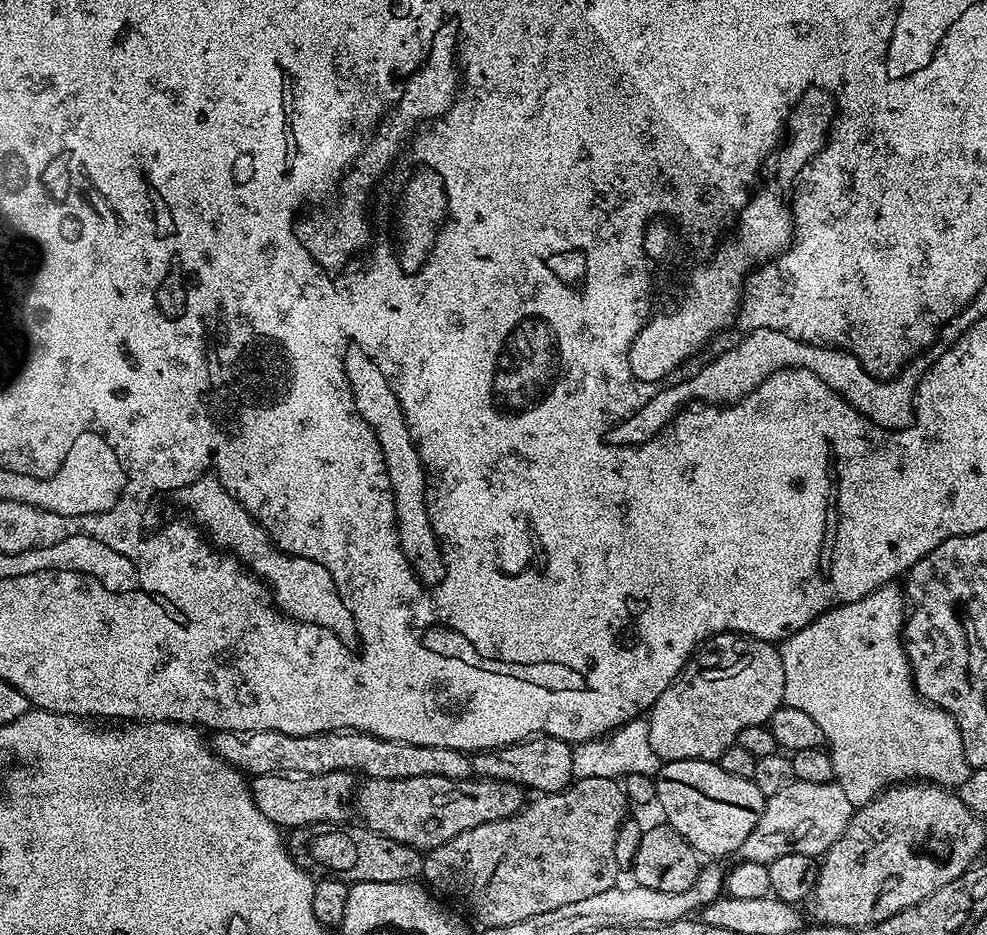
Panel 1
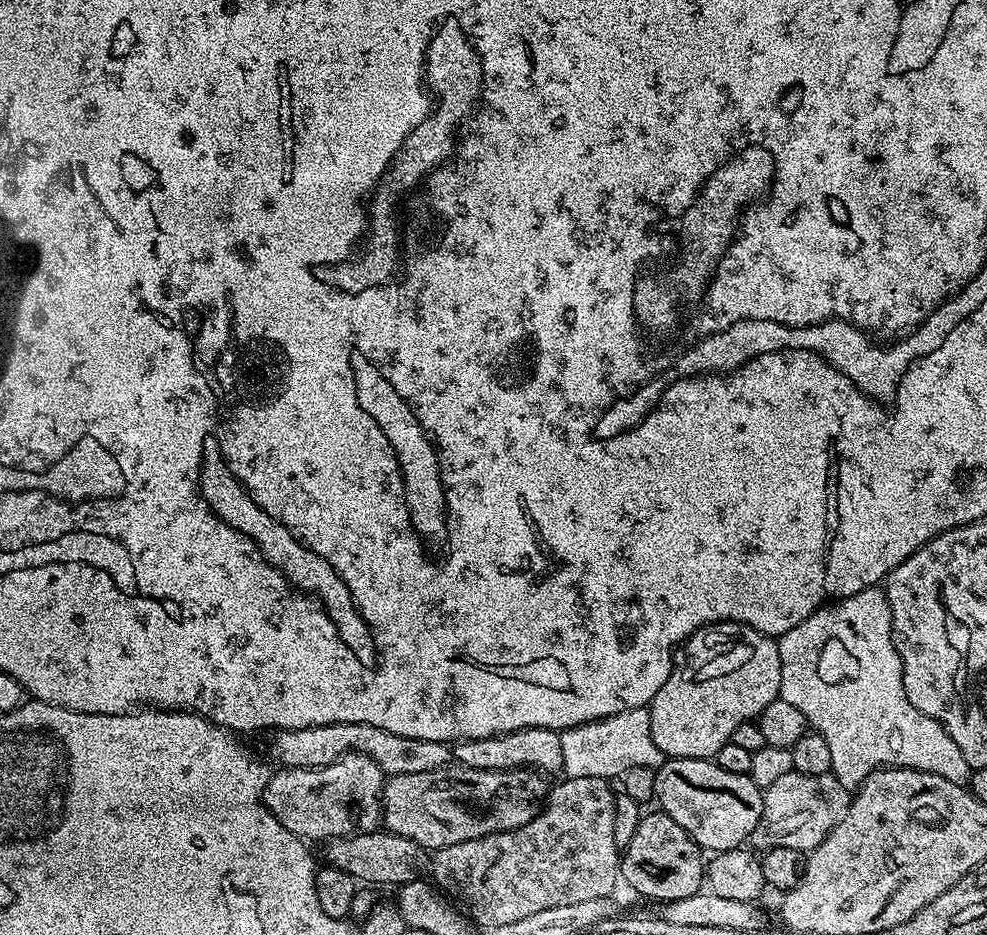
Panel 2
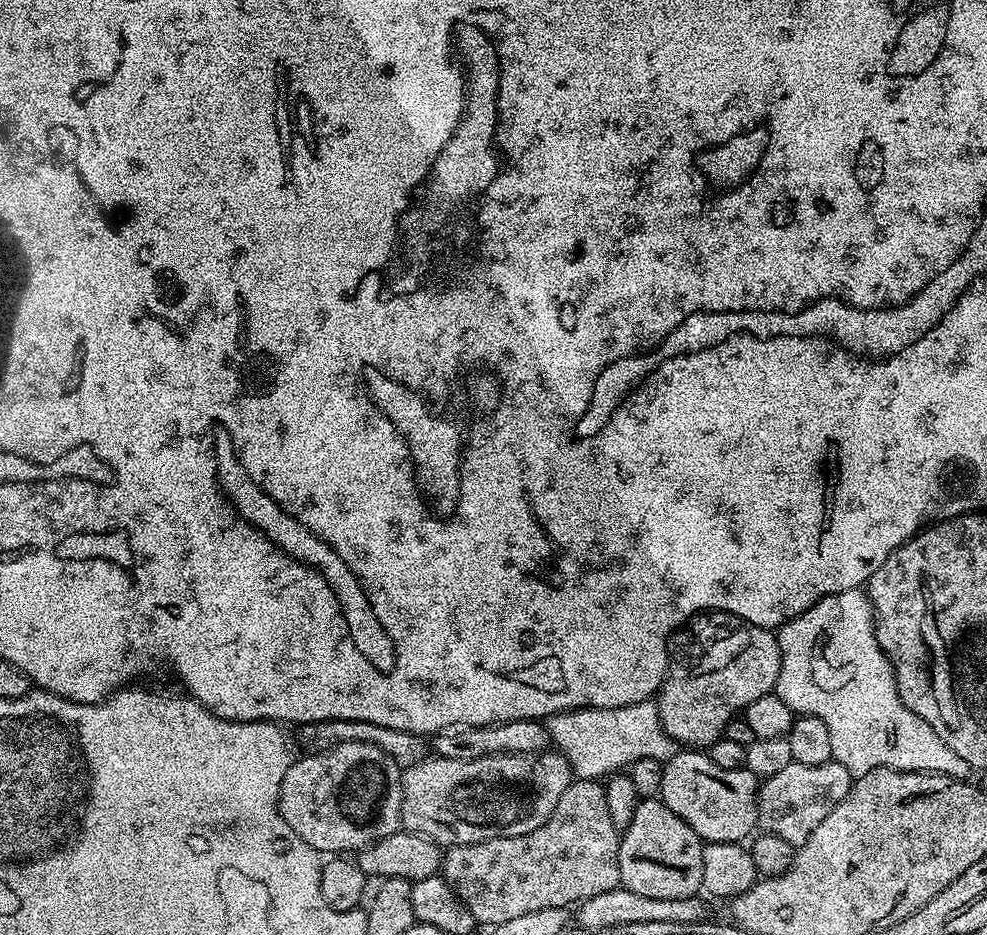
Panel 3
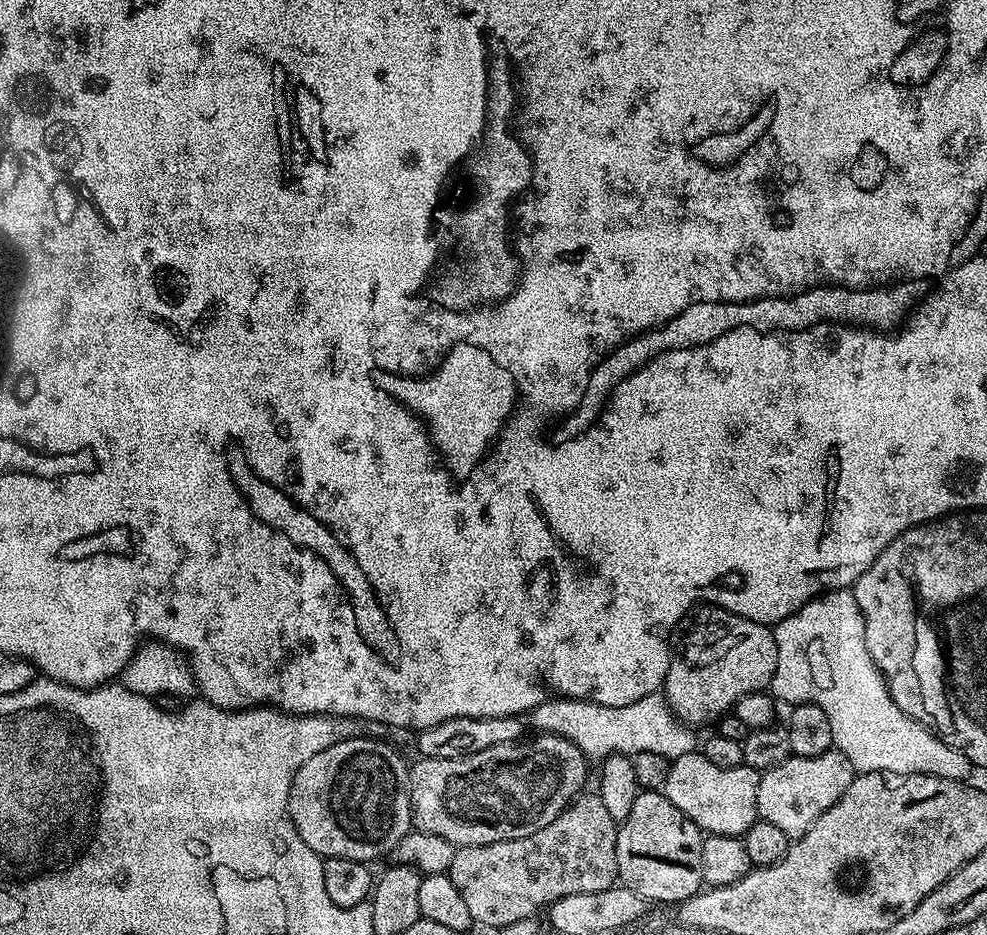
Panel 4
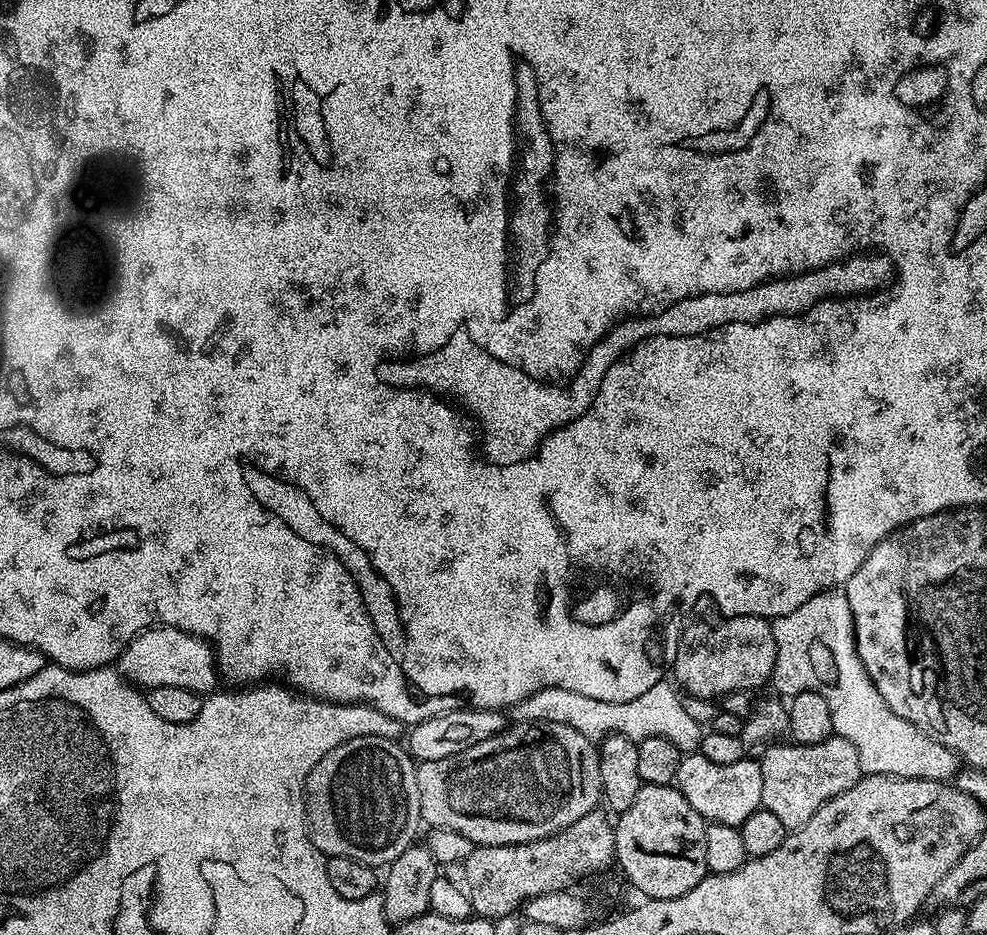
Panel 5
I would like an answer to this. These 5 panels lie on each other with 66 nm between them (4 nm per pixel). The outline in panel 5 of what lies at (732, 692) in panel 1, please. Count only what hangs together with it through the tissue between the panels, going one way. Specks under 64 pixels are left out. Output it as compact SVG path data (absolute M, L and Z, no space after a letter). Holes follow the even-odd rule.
M699 596L680 629L670 672L676 675L675 683L689 697L716 700L732 691L755 690L767 685L772 679L775 657L772 625L765 617L729 616L719 611L709 596Z

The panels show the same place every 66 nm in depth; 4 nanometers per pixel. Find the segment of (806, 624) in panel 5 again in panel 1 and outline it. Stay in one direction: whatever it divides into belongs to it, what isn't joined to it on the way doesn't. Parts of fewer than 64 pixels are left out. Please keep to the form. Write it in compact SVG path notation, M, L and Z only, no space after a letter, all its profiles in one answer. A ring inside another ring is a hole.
M895 583L883 584L878 590L866 594L866 598L858 598L858 602L839 604L836 608L830 608L823 612L810 626L798 630L789 640L779 645L782 658L782 670L786 674L786 690L784 691L784 704L802 710L808 717L814 718L816 725L822 730L824 744L832 758L834 766L834 782L842 786L846 799L852 803L853 809L861 808L869 804L875 796L889 786L895 786L905 782L927 782L939 784L940 787L949 790L959 789L962 782L966 782L969 774L969 766L962 750L962 734L949 712L943 712L936 705L928 703L912 683L912 668L908 664L908 655L904 653L904 617L906 615L906 597Z

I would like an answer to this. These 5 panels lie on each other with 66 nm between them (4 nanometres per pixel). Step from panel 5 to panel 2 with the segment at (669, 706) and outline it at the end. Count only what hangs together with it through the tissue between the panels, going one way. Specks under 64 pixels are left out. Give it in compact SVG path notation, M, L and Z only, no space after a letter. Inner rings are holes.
M647 708L626 710L589 724L566 728L560 733L560 741L564 763L562 772L567 778L602 778L612 782L620 777L624 768L646 766L657 769L666 759L658 746L654 746Z

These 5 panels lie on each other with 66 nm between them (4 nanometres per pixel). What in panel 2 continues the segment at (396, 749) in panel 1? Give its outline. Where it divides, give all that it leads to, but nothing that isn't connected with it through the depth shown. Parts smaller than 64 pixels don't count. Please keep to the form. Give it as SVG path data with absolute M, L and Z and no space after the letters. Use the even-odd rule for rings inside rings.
M366 722L357 724L327 724L326 726L314 726L313 728L299 728L298 730L286 730L281 728L273 731L272 745L268 752L272 755L271 763L281 768L321 768L330 766L330 762L340 759L348 752L366 754L378 762L378 766L388 776L398 774L424 774L426 770L438 770L447 768L453 763L452 748L442 742L430 742L426 738L402 738L402 734L390 734L390 730L378 730L378 726L370 726Z

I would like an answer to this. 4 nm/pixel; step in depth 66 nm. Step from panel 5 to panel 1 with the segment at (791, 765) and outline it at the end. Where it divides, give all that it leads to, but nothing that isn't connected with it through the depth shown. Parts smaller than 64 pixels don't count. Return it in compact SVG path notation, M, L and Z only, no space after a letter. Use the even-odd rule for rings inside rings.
M793 778L778 794L764 801L764 813L758 818L758 826L746 838L739 850L740 860L769 864L782 854L806 854L813 858L823 857L825 852L842 838L846 826L852 821L852 803L846 799L842 786L835 782L802 782Z

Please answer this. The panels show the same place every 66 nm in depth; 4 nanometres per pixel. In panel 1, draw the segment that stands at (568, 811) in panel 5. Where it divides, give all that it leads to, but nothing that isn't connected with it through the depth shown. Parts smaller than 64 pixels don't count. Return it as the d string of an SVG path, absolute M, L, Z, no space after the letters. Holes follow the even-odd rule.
M441 776L365 779L354 793L354 812L371 832L394 838L411 848L431 850L450 842L462 830L474 830L486 822L498 822L519 812L526 803L525 789L505 780L469 778L451 780Z

